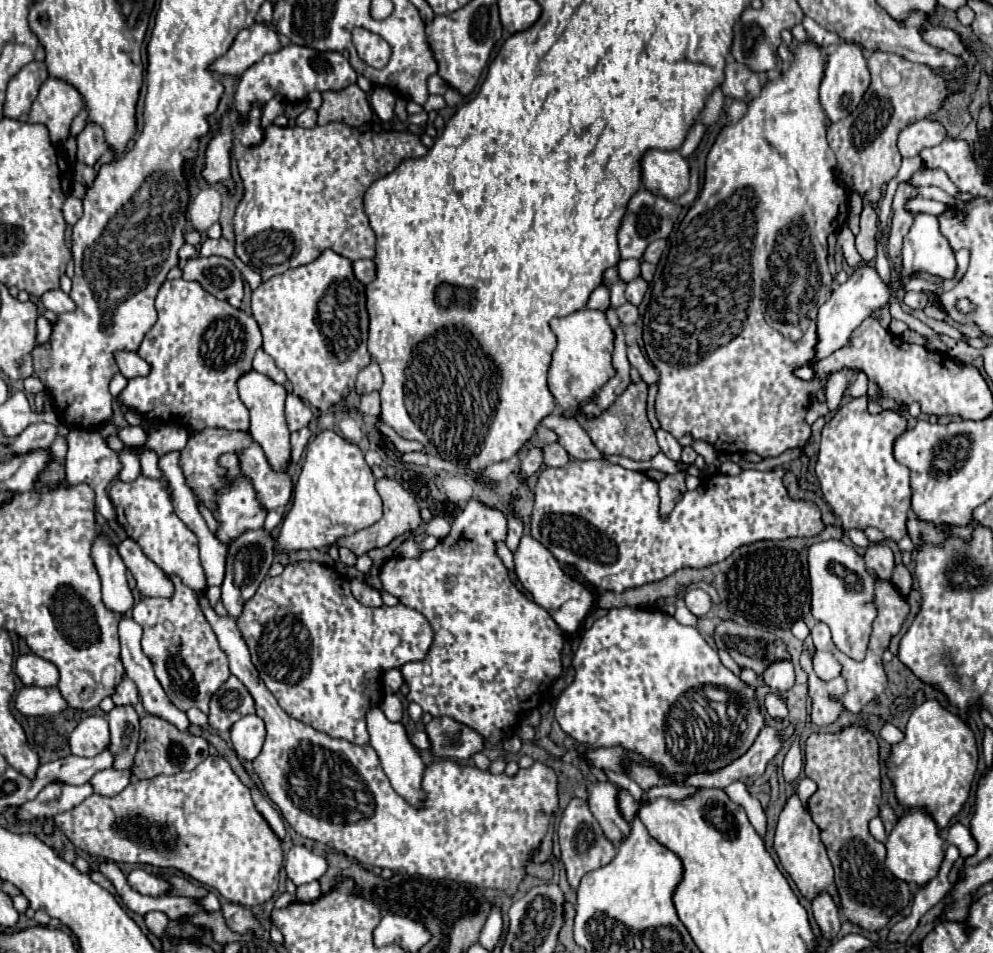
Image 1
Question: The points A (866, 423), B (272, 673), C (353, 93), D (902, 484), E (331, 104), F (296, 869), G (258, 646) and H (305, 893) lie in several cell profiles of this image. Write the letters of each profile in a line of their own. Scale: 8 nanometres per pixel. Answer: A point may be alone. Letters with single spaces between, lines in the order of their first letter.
A D
B G
C E
F
H

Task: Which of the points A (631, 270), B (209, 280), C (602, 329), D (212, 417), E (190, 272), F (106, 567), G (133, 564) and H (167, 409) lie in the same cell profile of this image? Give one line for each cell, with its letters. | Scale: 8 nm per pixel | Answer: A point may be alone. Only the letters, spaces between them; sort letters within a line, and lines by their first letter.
A
B E
C
D H
F
G

